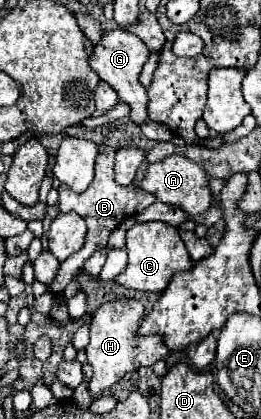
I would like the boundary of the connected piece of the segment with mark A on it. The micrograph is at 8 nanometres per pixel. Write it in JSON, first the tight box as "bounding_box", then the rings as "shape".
{"bounding_box":[140,154,212,216],"shape":[[[176,154],[168,156],[162,162],[150,164],[148,172],[146,172],[146,178],[140,182],[140,188],[154,194],[164,204],[182,208],[190,216],[206,212],[212,204],[212,196],[210,196],[210,190],[208,190],[208,178],[206,178],[202,166],[198,166],[196,162],[192,162],[184,156],[176,156]]]}

